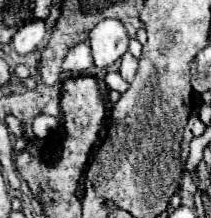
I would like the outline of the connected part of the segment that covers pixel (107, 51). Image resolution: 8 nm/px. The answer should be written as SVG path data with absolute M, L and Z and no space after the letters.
M101 20L89 32L89 46L93 64L97 68L113 66L127 52L129 36L119 20Z

